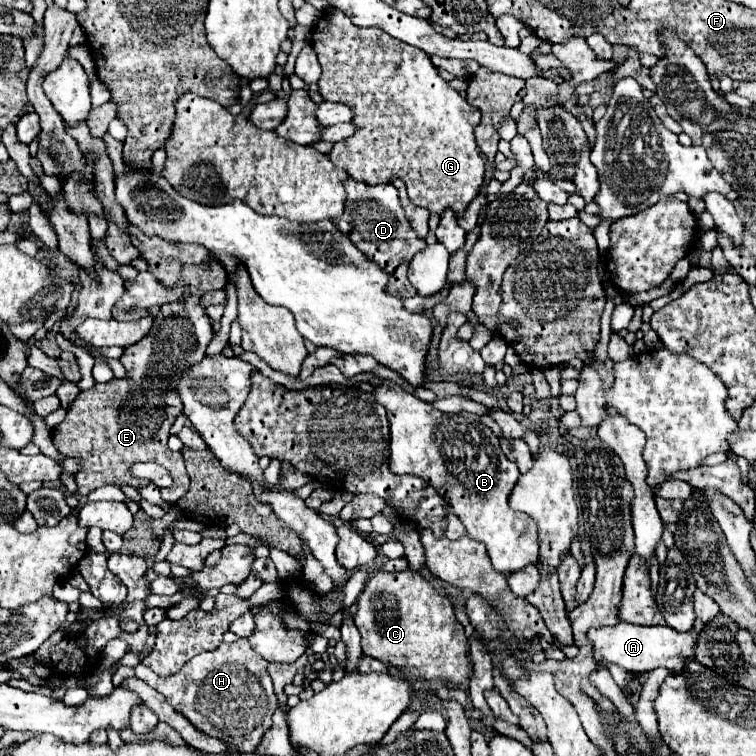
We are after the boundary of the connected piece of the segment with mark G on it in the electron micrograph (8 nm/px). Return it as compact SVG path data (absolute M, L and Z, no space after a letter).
M329 8L317 26L313 28L311 46L323 66L323 76L319 78L319 92L325 100L349 104L355 112L353 122L359 124L359 132L347 140L335 144L329 160L335 166L347 170L357 182L365 184L385 184L393 176L405 180L407 192L413 204L427 208L431 214L439 214L451 208L455 214L463 214L469 202L479 194L485 174L485 158L481 156L473 130L481 120L481 112L467 104L457 90L449 86L439 76L429 56L377 28L357 28L341 10Z

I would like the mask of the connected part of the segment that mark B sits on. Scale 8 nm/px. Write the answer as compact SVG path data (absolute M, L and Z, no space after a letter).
M379 380L375 382L375 400L385 406L389 428L391 428L391 458L389 468L395 474L413 474L427 480L441 496L447 496L453 514L463 522L467 528L469 538L479 540L487 546L487 554L491 558L493 568L503 574L517 572L527 564L537 564L537 524L525 512L511 510L507 496L513 490L513 484L519 478L519 468L503 454L499 446L499 438L481 422L477 414L459 412L459 414L445 414L431 404L419 400L411 392L407 392L401 384L393 380Z

